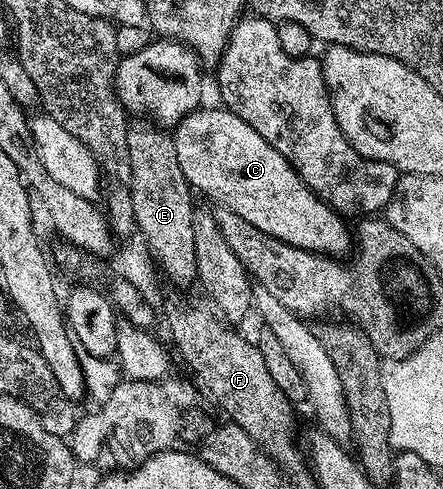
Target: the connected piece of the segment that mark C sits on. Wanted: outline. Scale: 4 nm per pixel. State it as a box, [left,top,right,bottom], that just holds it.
[172,109,351,257]

